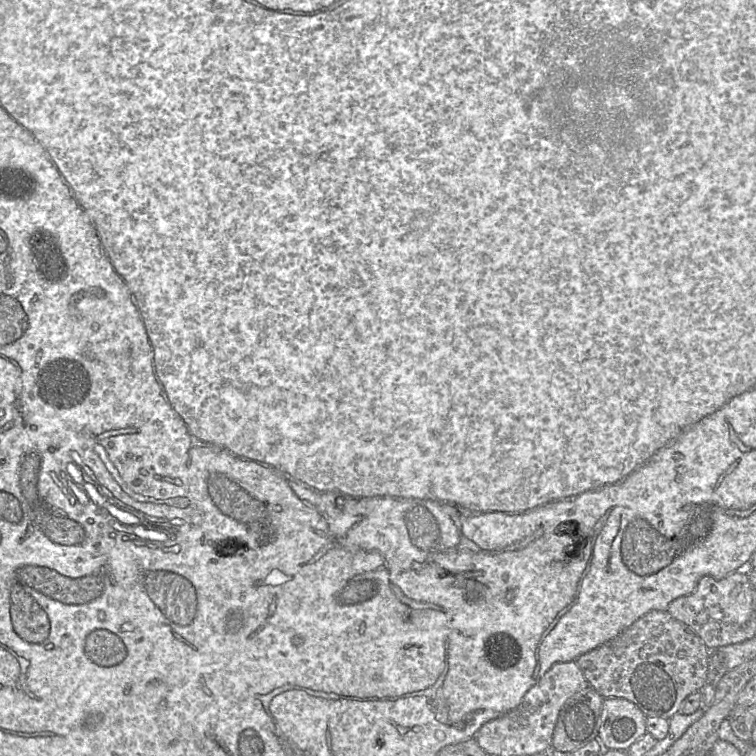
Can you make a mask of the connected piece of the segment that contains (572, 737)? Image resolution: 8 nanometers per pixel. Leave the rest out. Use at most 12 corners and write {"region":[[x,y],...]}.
{"region":[[590,686],[560,710],[552,749],[598,739],[604,698]]}

